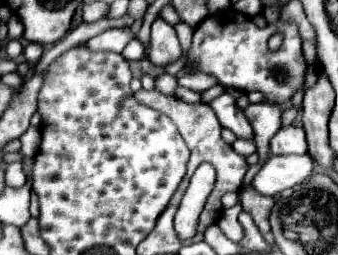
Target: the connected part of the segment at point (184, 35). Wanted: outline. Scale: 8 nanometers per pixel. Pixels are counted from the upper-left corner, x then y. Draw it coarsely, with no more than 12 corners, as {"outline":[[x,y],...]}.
{"outline":[[178,22],[178,32],[182,50],[188,52],[194,28],[186,22]]}

